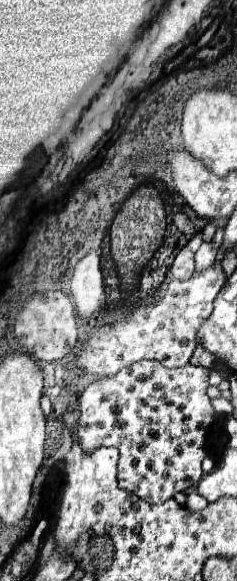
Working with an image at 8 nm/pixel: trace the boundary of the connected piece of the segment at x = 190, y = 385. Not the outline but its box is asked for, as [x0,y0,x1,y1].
[76,359,216,503]

